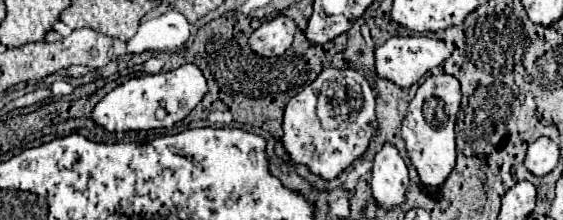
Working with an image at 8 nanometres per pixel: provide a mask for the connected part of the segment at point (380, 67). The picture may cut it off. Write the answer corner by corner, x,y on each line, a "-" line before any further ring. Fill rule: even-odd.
394,36
374,50
376,74
380,78
394,82
400,88
410,88
412,84
420,82
422,76
438,68
450,56
450,52
452,52
452,44
428,38
428,36

